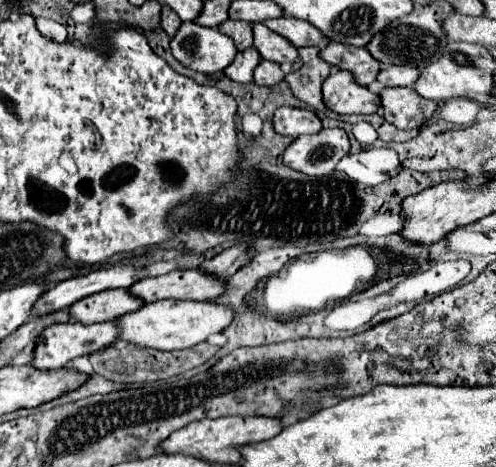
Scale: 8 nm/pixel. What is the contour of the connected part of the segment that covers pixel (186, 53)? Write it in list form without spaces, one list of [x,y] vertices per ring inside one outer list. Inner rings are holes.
[[[185,21],[171,39],[171,53],[181,65],[213,75],[223,71],[235,59],[237,49],[235,43],[215,27],[203,27],[195,21]]]

